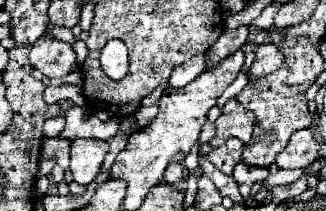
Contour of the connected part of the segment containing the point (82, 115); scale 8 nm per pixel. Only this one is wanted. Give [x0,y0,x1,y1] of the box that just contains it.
[59,105,119,141]

